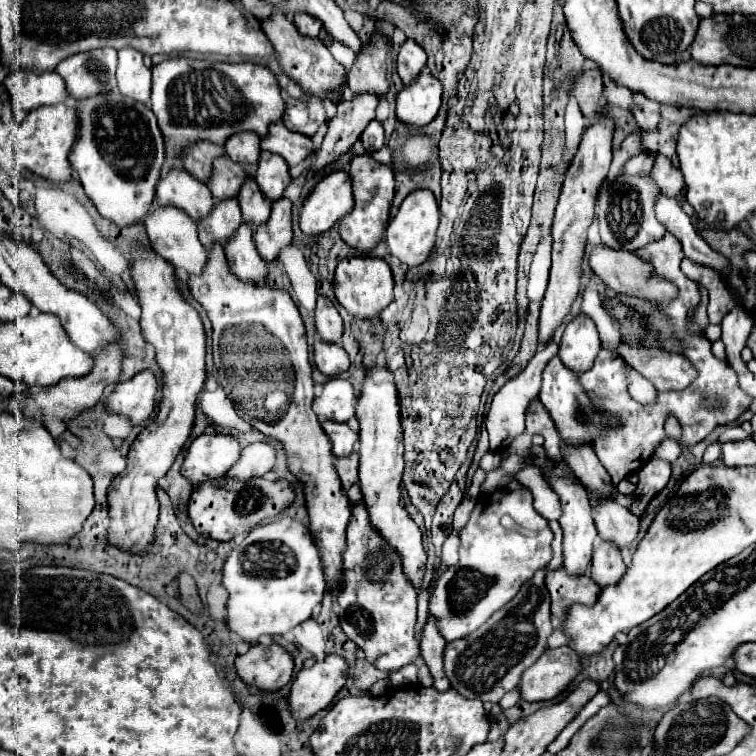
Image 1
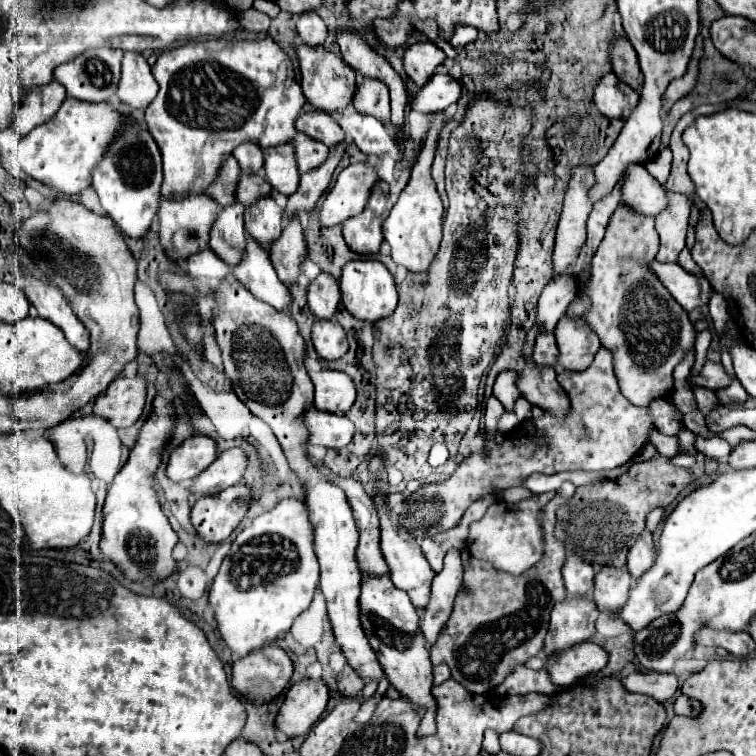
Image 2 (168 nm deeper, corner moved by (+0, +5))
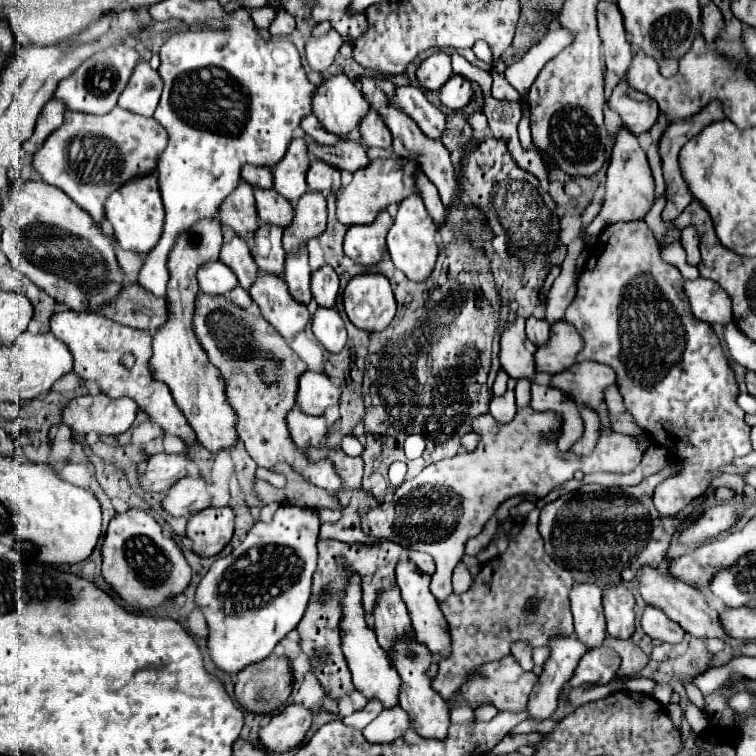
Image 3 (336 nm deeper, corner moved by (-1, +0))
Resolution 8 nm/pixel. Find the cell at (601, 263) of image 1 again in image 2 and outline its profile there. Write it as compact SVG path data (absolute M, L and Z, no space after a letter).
M654 259L652 263L648 263L648 269L656 277L660 277L660 283L664 283L664 287L676 299L676 303L680 303L686 311L692 311L692 309L708 303L708 297L710 297L708 283L706 283L706 299L700 299L702 297L700 279L686 273L678 263L658 263Z

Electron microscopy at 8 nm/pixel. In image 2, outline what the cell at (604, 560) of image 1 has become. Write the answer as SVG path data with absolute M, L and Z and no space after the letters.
M602 565L602 569L594 577L594 591L592 591L598 609L608 617L612 617L612 613L626 603L630 585L632 577L628 569Z

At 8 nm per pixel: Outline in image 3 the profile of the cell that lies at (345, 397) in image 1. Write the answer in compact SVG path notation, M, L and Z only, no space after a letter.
M319 372L301 374L297 388L297 404L301 412L309 416L323 416L325 408L339 404L341 388L331 382L329 376Z

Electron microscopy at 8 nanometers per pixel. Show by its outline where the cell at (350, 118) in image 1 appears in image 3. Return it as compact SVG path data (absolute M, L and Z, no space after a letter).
M307 190L305 196L301 196L295 206L293 224L285 228L283 248L287 252L297 252L297 248L305 246L307 240L321 236L325 232L325 224L327 224L325 196L321 192Z

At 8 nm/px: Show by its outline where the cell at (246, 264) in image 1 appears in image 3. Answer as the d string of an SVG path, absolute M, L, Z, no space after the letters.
M259 272L249 294L253 302L259 306L263 318L269 324L273 324L273 328L285 340L293 340L309 324L309 310L293 300L293 296L287 290L287 284L279 276Z

